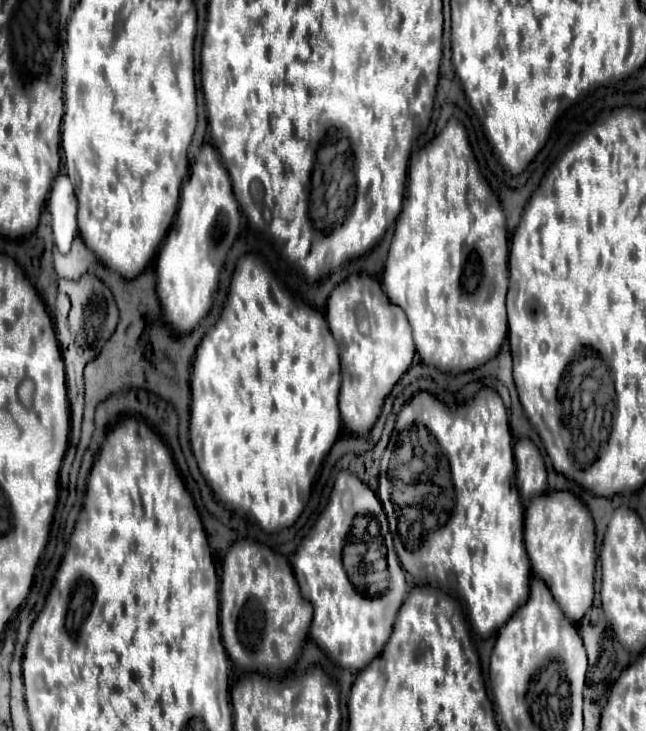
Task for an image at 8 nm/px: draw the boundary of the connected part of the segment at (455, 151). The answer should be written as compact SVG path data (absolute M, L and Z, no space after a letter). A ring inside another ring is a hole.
M451 118L445 130L411 158L407 196L383 272L383 290L407 314L423 364L441 372L469 372L497 356L507 338L507 258L505 214L479 174L463 124ZM471 256L477 256L483 274L473 294L461 286L463 266Z

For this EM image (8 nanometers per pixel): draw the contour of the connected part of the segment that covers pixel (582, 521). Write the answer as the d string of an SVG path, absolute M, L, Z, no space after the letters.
M569 492L531 498L525 508L525 546L533 574L547 584L563 614L579 624L593 602L595 526L589 510Z

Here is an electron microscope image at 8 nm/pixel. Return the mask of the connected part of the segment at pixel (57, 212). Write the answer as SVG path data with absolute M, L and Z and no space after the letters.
M65 174L57 176L49 194L47 208L51 212L55 246L59 248L61 254L67 254L71 250L71 242L77 236L77 198Z

